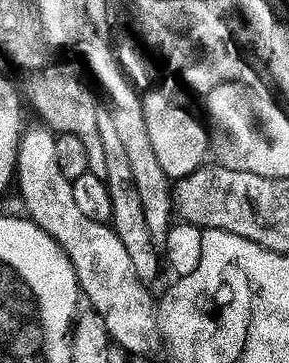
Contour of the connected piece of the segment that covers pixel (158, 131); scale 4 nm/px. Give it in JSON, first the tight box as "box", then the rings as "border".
{"box":[143,78,212,181],"border":[[[173,78],[158,87],[156,85],[143,96],[143,111],[146,113],[146,129],[150,143],[154,146],[154,155],[157,156],[162,171],[170,181],[179,181],[207,162],[212,144],[207,126],[202,125],[192,109],[191,86],[181,78]]]}

